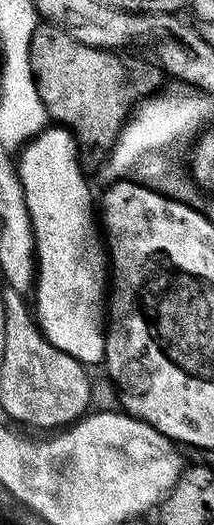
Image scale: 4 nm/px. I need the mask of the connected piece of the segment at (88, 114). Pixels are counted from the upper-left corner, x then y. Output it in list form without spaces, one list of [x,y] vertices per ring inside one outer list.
[[[52,24],[38,25],[34,35],[31,36],[30,66],[38,94],[46,106],[48,117],[73,134],[77,142],[83,142],[81,132],[97,134],[97,138],[105,134],[103,140],[115,142],[117,134],[131,114],[127,104],[131,104],[131,100],[139,102],[142,96],[152,95],[158,89],[156,86],[160,84],[161,78],[163,79],[163,74],[156,65],[149,64],[149,67],[141,69],[135,76],[127,70],[123,62],[124,59],[120,55],[111,58],[105,56],[105,50],[93,52],[93,46],[76,42],[68,34],[64,34],[58,26]]]

